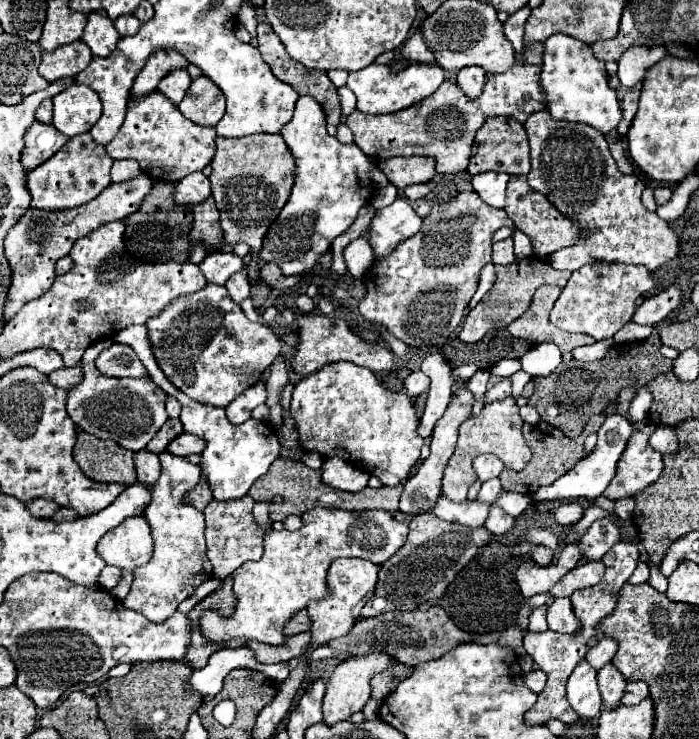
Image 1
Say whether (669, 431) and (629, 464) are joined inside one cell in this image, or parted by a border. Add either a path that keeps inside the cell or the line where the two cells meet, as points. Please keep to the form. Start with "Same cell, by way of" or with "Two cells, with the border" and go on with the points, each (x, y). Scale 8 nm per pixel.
Two cells, with the border (657, 426), (657, 428), (653, 429), (653, 432), (649, 435), (649, 443), (650, 446), (652, 446), (652, 448), (655, 448), (663, 457)

